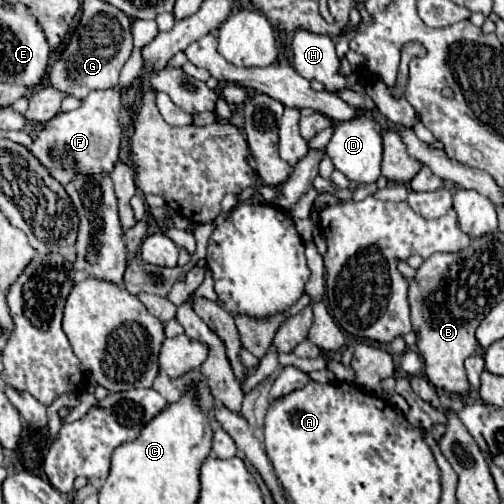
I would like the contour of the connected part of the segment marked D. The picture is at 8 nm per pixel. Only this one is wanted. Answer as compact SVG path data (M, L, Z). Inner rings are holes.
M359 113L353 121L343 121L335 125L333 137L327 145L327 157L333 161L335 169L341 171L349 181L357 183L375 183L381 177L381 125L367 113Z

